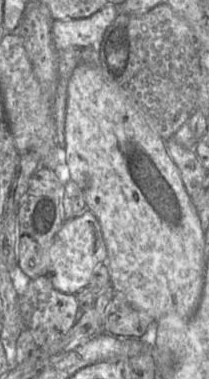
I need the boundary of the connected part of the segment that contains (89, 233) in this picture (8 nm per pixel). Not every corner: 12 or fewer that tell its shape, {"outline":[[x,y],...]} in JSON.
{"outline":[[89,210],[64,220],[44,271],[76,295],[106,264],[100,224]]}

